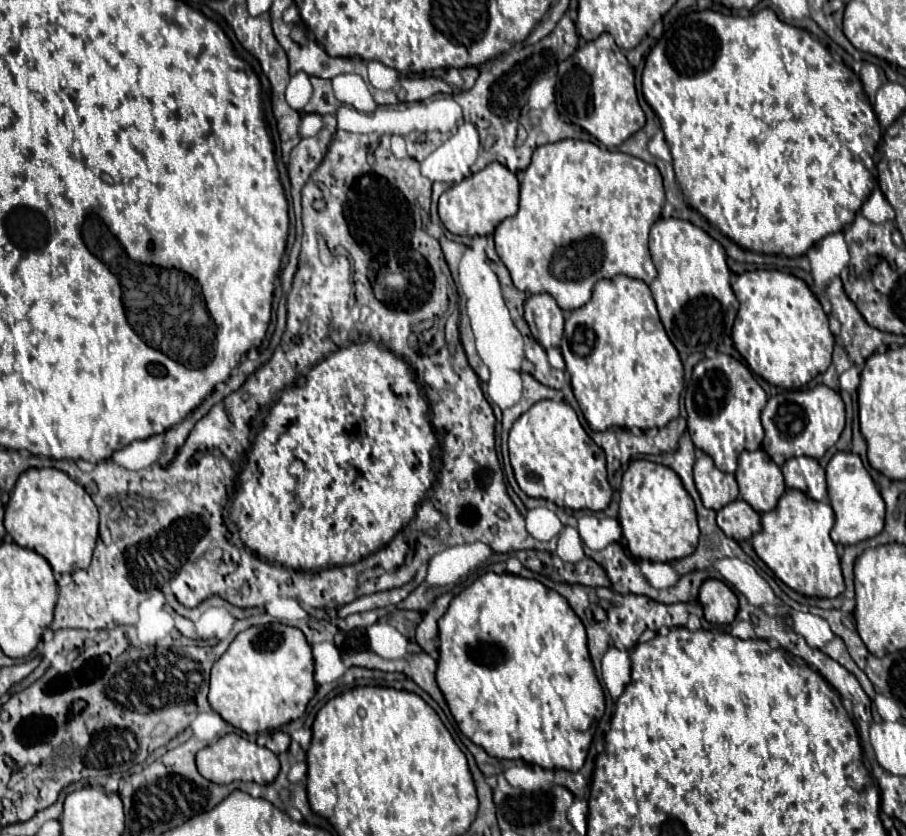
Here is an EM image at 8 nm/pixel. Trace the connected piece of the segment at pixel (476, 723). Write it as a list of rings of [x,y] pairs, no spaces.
[[[493,571],[481,575],[479,579],[475,579],[467,589],[463,589],[449,605],[447,613],[441,617],[439,621],[439,663],[437,663],[437,685],[445,695],[445,701],[461,729],[463,735],[467,735],[475,745],[483,747],[491,757],[497,759],[521,759],[525,763],[533,763],[539,765],[543,769],[565,769],[565,771],[579,771],[583,767],[583,761],[587,757],[593,733],[597,729],[597,721],[601,719],[603,711],[605,711],[605,697],[603,697],[603,689],[597,681],[589,651],[587,651],[587,635],[585,635],[585,625],[581,623],[581,619],[577,619],[577,615],[573,613],[573,609],[569,607],[569,603],[565,603],[565,599],[553,591],[547,589],[543,583],[535,581],[535,579],[525,579],[519,575],[511,575],[511,573],[503,573],[497,575]]]

